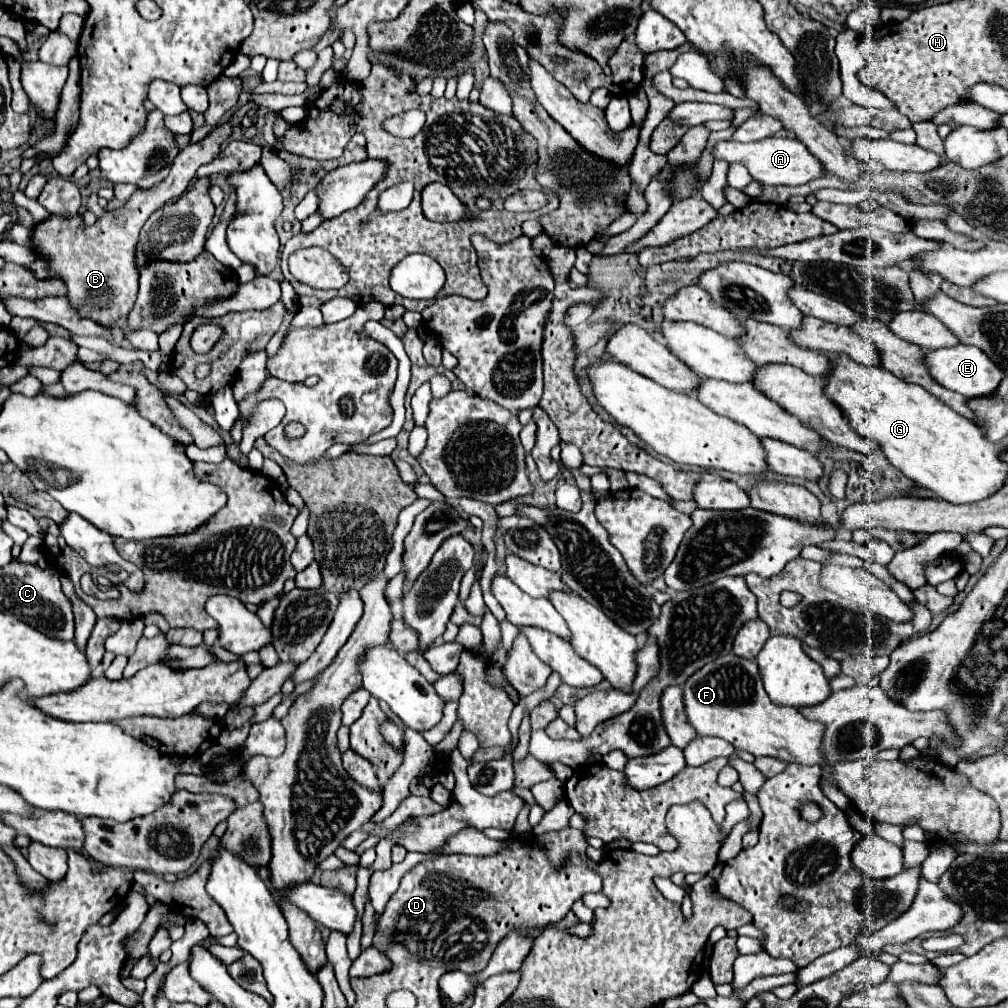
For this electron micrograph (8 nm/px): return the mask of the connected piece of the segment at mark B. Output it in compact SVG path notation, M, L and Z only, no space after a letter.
M225 122L217 126L211 134L207 134L201 142L189 144L179 152L171 166L171 174L153 188L135 190L135 194L127 200L127 204L117 210L105 212L93 226L83 224L83 216L75 214L73 218L51 216L49 220L35 226L35 254L49 260L49 266L65 280L67 298L85 318L91 318L97 324L115 324L123 316L131 312L137 296L139 272L135 266L135 244L139 238L139 230L147 222L147 218L167 204L173 198L179 198L189 182L195 178L199 166L209 164L219 156L219 148L233 134L233 124Z

